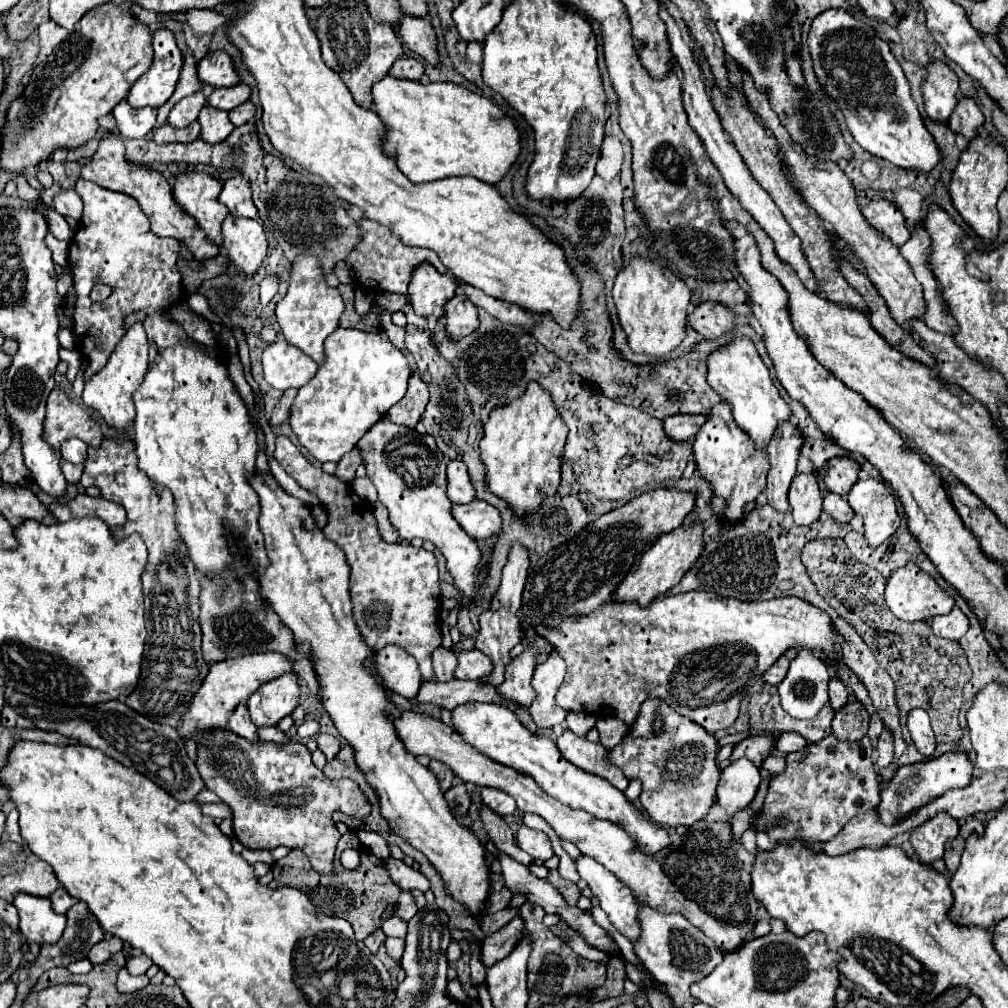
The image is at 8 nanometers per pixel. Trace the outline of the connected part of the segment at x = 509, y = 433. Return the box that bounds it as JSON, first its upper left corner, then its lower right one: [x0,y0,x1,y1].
[479,383,567,525]

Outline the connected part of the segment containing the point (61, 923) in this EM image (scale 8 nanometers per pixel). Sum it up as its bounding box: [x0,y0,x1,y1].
[13,895,65,945]

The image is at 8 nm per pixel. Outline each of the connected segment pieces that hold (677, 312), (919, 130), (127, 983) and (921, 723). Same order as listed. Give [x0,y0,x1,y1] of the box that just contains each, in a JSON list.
[[611,259,689,359],[807,9,943,173],[117,967,149,993],[907,709,935,755]]

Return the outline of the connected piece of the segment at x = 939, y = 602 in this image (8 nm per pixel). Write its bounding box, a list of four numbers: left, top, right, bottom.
[885,563,955,623]

